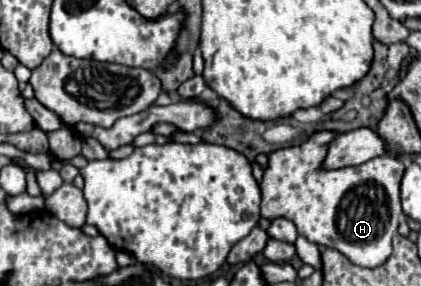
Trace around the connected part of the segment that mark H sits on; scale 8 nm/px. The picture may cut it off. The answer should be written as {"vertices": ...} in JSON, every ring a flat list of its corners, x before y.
{"vertices":[[316,132,308,142,300,146,290,146,276,150,270,156,268,168,264,172,260,190,262,204,260,216,266,220,274,220,276,216,284,216,294,222,300,236,308,238,318,246,328,246,342,252,352,264,362,268,378,268,392,254,392,236,398,230,398,220,402,214,400,208,400,180,404,174,404,162,396,160,396,156,378,156,360,166,340,168,340,170,322,170,322,160,326,156,328,144,336,134,332,132]]}

